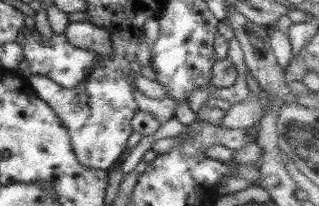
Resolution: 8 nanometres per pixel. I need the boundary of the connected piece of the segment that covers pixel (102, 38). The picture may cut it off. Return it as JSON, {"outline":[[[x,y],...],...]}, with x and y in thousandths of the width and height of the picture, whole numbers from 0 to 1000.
{"outline":[[[216,107],[207,121],[201,175],[219,223],[282,243],[313,277],[345,277],[351,223],[345,223],[339,165],[276,107]]]}

